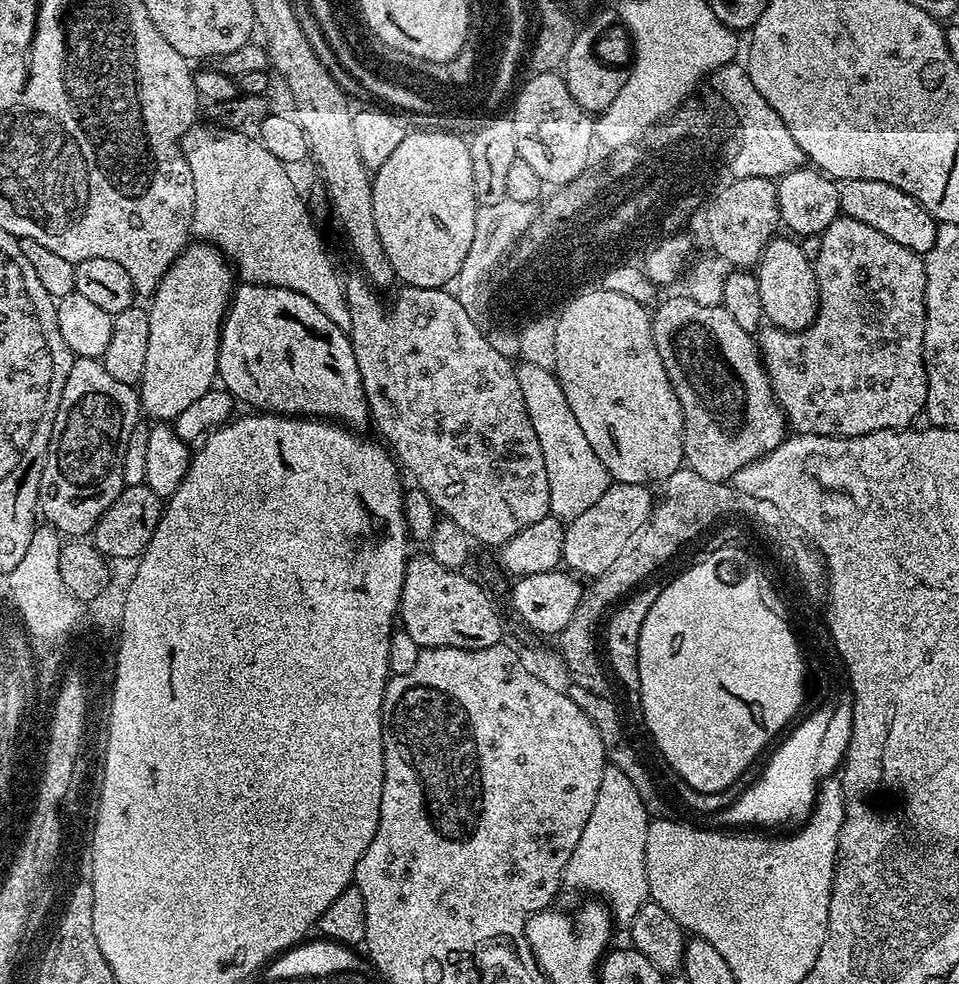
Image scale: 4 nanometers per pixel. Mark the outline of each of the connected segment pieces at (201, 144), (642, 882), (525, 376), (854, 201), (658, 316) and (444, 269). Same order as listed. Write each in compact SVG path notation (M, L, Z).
M193 124L180 139L182 154L186 162L190 162L190 178L194 178L192 236L197 241L216 245L229 261L234 262L235 275L243 283L269 284L306 294L306 298L310 298L310 302L314 302L314 306L318 306L318 310L322 310L322 314L326 314L334 326L347 333L350 330L350 310L344 297L342 276L340 280L324 249L324 240L288 173L291 171L282 161L274 158L274 154L270 154L270 150L266 150L257 137L208 124Z
M605 767L594 810L590 810L590 818L586 818L586 830L582 830L582 838L578 838L578 846L574 846L570 862L566 862L563 887L576 894L599 898L617 925L631 925L634 914L650 900L644 861L649 819L634 782L630 782L622 770Z
M521 363L516 368L518 382L522 386L522 398L526 398L526 410L530 414L530 422L534 422L534 434L538 434L538 446L542 446L542 458L546 458L546 478L550 482L550 512L567 522L578 518L585 510L590 510L602 494L606 494L610 477L606 466L598 462L598 454L586 442L586 434L578 427L578 421L570 410L570 402L566 402L566 394L562 394L562 386L556 380L555 371L534 364Z
M870 178L845 180L839 185L841 213L854 222L863 222L886 234L898 246L906 246L906 250L914 250L921 254L934 246L938 222L926 210L926 206L918 203L913 196L898 190L898 186L890 186L890 182L870 182Z
M673 294L668 298L661 299L651 313L652 333L654 346L658 346L658 358L662 358L662 366L666 366L666 374L682 406L684 464L702 474L702 478L722 484L731 481L742 466L770 454L784 441L784 412L768 381L768 372L760 359L760 349L753 333L742 330L742 326L738 326L721 305L702 306L690 298Z
M447 130L409 131L408 136L402 138L402 143L394 149L394 154L390 154L390 158L375 169L372 197L378 238L382 238L382 250L386 250L386 258L390 258L390 266L394 266L397 281L409 288L444 288L451 285L470 250L478 207L474 198L474 174L470 171L468 140Z

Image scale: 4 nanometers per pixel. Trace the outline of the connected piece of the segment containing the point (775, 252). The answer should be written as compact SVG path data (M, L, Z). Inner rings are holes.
M773 238L766 246L766 250L760 256L760 263L755 269L756 281L758 282L758 295L762 298L762 310L764 320L771 327L781 328L787 332L801 332L803 328L808 328L814 322L818 314L820 305L820 291L816 285L816 270L814 264L807 260L799 243L795 239L780 240Z

